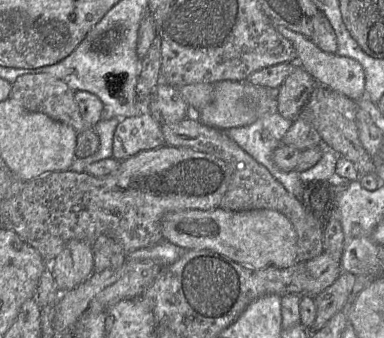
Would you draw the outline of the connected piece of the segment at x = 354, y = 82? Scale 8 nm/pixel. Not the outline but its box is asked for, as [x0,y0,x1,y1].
[272,21,366,102]

